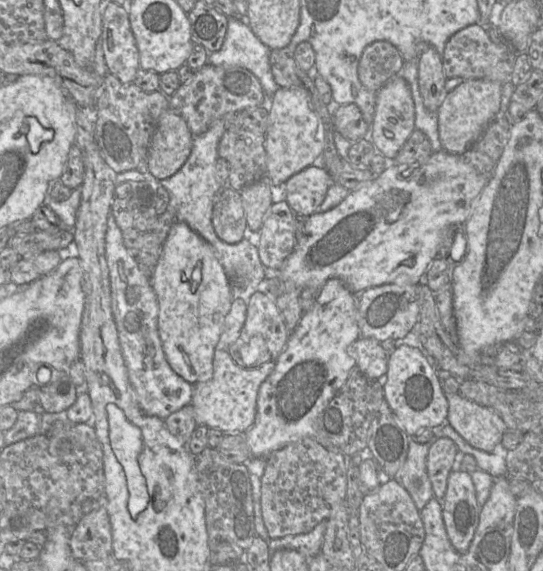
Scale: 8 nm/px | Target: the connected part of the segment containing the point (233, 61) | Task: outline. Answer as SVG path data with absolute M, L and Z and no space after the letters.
M228 18L224 43L219 51L209 54L207 63L245 68L259 80L265 95L273 96L279 86L272 74L269 52L270 49L254 35L245 19Z

